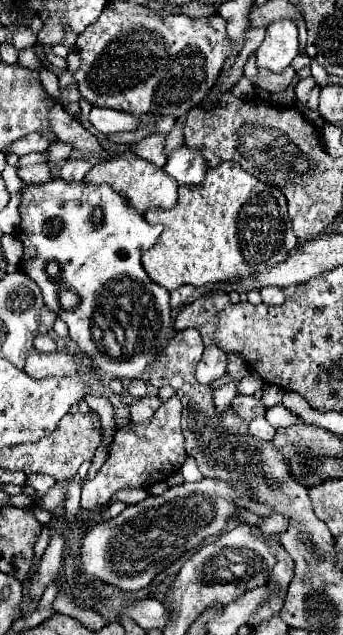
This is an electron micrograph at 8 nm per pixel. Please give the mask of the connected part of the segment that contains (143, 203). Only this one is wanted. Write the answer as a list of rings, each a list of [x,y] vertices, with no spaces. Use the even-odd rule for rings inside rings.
[[[122,153],[122,155],[116,155],[116,157],[110,157],[106,161],[96,163],[86,173],[84,181],[86,183],[106,183],[106,185],[110,185],[116,193],[126,197],[128,203],[142,215],[152,207],[170,209],[170,207],[176,205],[178,183],[174,179],[170,179],[170,175],[162,167],[156,167],[154,163],[138,157],[136,153]]]

